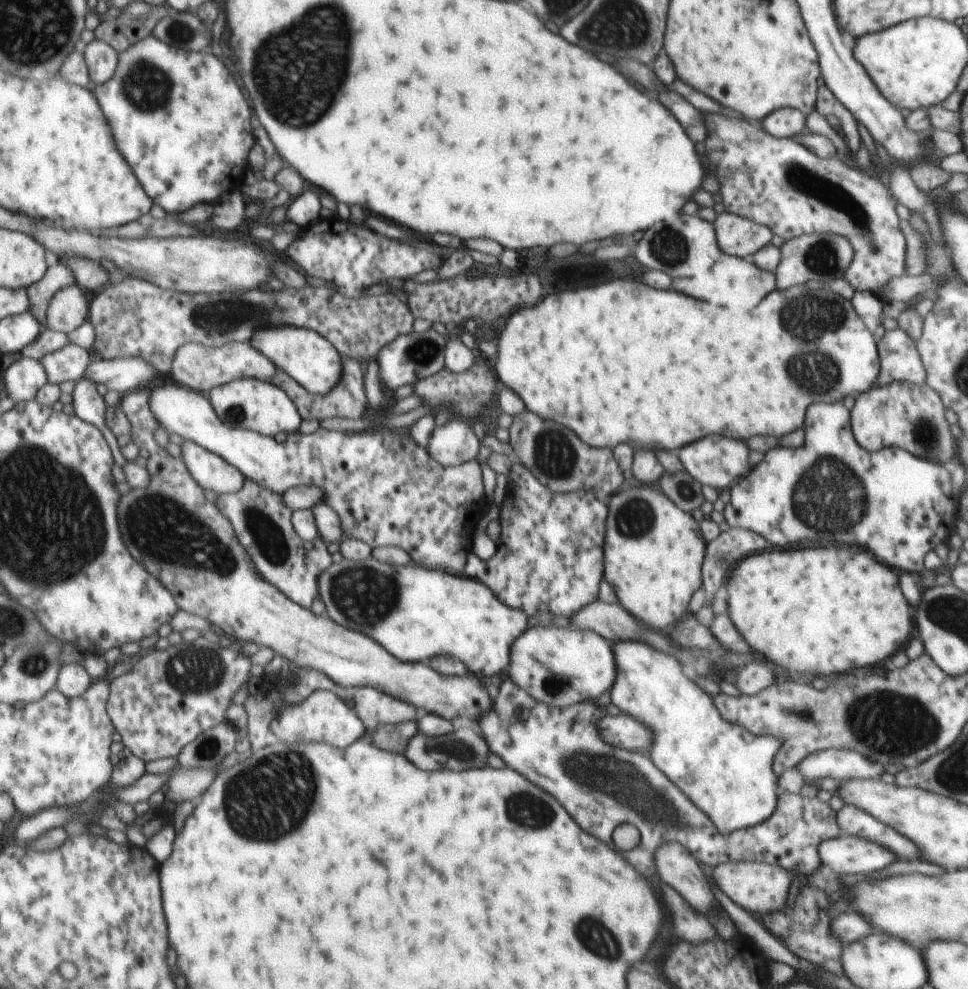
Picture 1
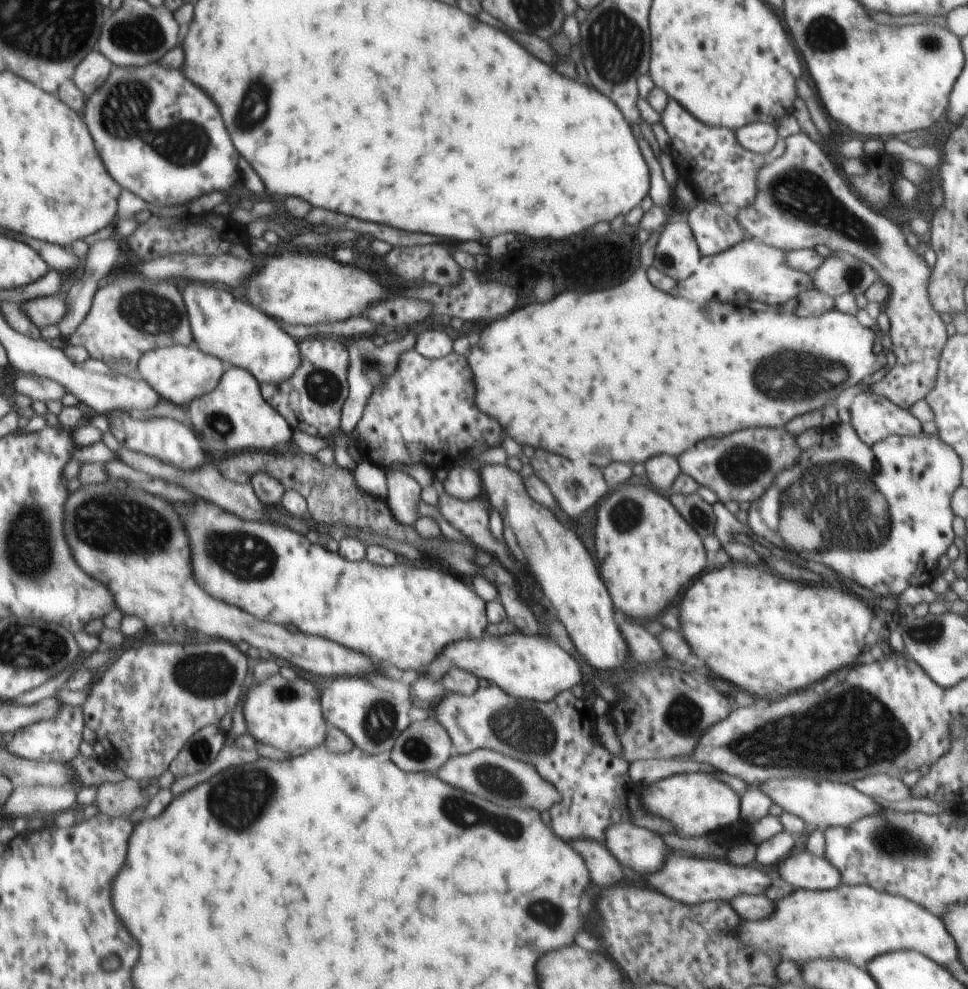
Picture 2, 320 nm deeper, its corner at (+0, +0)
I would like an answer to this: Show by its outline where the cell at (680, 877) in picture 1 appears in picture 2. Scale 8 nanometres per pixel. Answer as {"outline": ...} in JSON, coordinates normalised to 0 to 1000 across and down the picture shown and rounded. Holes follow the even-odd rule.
{"outline":[[[636,831],[625,837],[626,857],[647,878],[659,884],[682,880],[691,856],[679,841],[657,831]]]}

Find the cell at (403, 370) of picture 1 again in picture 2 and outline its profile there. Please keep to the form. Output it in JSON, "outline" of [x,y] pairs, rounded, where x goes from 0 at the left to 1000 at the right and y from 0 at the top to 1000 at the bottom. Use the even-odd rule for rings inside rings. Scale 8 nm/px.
{"outline":[[[414,335],[413,341],[410,345],[399,346],[395,351],[390,351],[378,339],[364,340],[364,346],[358,350],[361,356],[361,399],[352,415],[349,438],[361,440],[368,433],[368,428],[372,425],[384,395],[390,389],[396,389],[396,384],[408,375],[413,358],[426,351],[429,352],[429,342],[426,338]]]}

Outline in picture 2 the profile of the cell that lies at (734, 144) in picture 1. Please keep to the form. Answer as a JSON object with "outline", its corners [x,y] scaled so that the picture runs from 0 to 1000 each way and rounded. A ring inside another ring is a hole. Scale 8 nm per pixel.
{"outline":[[[691,99],[683,115],[683,124],[692,139],[691,152],[700,176],[717,190],[721,201],[742,205],[749,213],[757,216],[777,206],[782,193],[780,180],[791,165],[790,157],[770,151],[760,142],[759,132],[723,123],[695,99]]]}

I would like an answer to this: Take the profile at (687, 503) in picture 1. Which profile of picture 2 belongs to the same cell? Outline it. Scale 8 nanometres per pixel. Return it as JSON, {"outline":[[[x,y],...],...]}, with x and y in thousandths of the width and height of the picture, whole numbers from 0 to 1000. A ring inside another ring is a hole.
{"outline":[[[696,497],[692,507],[707,526],[723,540],[723,544],[739,540],[741,524],[737,512],[727,507],[720,497],[714,501]]]}

